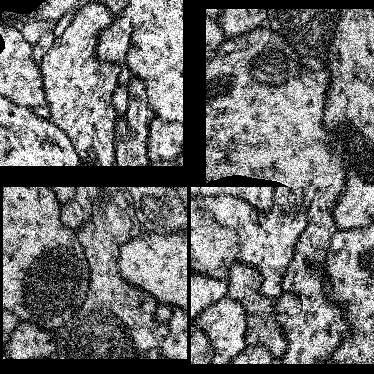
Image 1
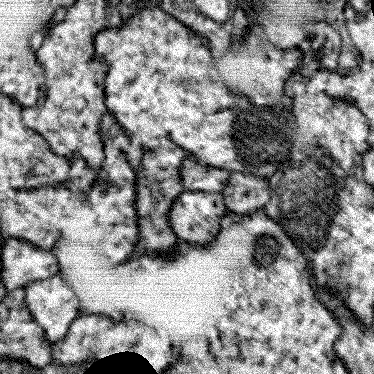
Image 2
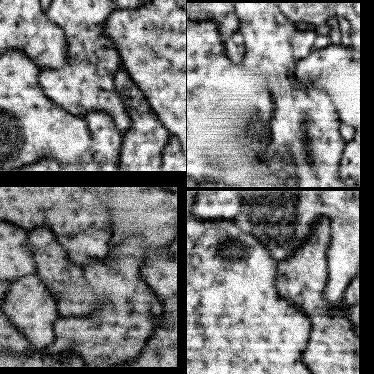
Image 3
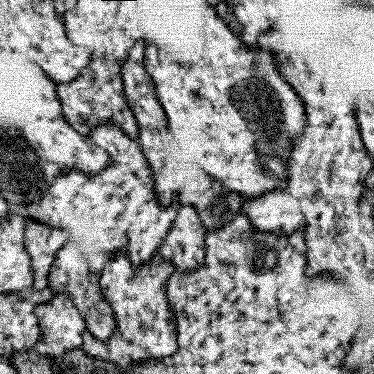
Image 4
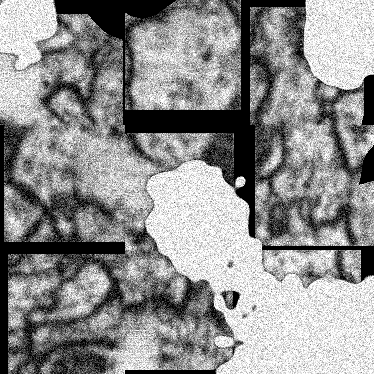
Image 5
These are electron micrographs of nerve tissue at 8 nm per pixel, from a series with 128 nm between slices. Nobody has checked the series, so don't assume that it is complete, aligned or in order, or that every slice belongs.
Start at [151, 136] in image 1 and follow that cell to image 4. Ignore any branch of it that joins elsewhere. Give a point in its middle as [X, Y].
[215, 208]

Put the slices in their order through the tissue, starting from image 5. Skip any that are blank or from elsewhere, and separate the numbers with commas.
5, 4, 3, 2, 1

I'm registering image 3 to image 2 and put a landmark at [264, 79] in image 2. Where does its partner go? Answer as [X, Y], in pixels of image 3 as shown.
[270, 69]

